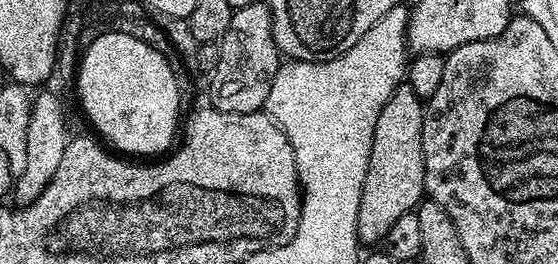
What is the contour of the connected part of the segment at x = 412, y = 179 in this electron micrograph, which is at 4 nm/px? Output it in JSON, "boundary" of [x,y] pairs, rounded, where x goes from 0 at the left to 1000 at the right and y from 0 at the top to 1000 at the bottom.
{"boundary":[[[717,322],[690,383],[690,413],[676,443],[676,473],[668,489],[668,549],[658,598],[658,652],[647,716],[647,792],[640,792],[640,883],[645,924],[685,924],[690,883],[697,883],[701,856],[710,845],[711,822],[744,799],[762,750],[762,610],[758,606],[758,553],[754,504],[758,500],[760,379],[740,352],[740,337]]]}

